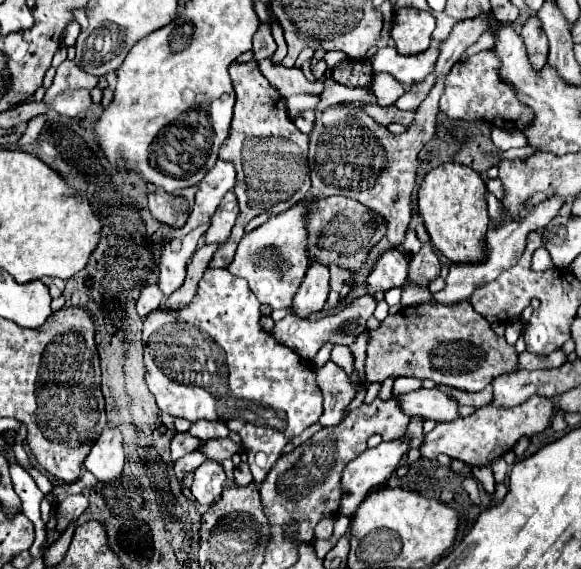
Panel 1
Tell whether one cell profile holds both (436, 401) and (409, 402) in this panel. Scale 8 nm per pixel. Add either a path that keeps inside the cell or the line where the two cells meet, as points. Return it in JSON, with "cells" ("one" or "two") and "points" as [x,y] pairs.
{"cells":"one","points":[[423,399]]}

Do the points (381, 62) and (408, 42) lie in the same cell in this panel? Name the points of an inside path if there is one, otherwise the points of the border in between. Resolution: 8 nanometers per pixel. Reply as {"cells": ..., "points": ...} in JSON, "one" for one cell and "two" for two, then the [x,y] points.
{"cells":"two","points":[[392,43],[393,46],[396,46],[400,55],[415,55],[425,51],[433,44]]}

